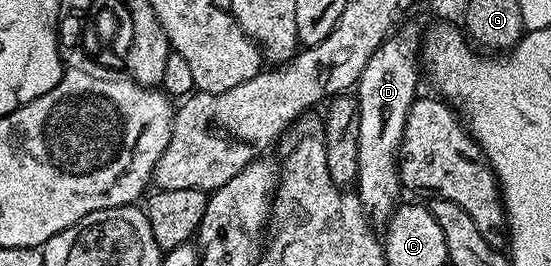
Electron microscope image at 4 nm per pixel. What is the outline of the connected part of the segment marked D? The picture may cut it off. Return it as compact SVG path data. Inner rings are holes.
M404 23L369 58L357 85L359 102L359 175L357 195L372 225L386 225L401 197L399 147L409 110L417 99L421 72L421 28Z

